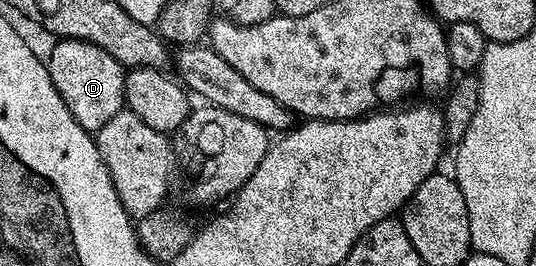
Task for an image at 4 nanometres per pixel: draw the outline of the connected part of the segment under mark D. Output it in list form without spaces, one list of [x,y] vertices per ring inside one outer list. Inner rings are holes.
[[[60,39],[46,64],[58,95],[62,95],[66,107],[70,107],[70,115],[78,119],[86,132],[94,135],[125,108],[125,66],[120,65],[114,55],[102,51],[102,47],[89,41]]]

